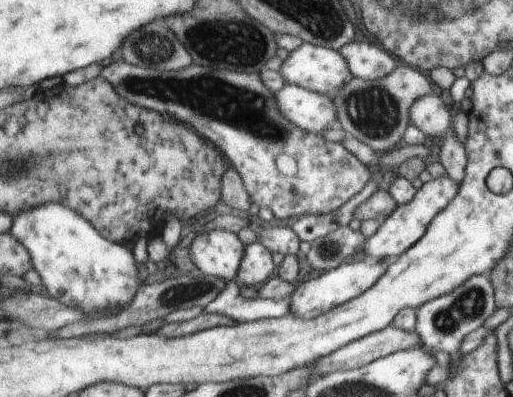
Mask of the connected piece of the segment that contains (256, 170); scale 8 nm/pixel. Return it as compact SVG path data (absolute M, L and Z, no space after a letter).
M115 58L104 64L100 75L108 79L130 103L158 111L162 115L172 115L220 147L220 151L224 151L224 155L228 155L228 159L234 163L238 173L242 173L254 207L266 207L278 219L334 214L368 181L368 171L364 165L342 144L327 141L321 134L304 131L282 115L276 92L264 85L262 72L228 71L194 64L183 70L157 70L131 65Z

